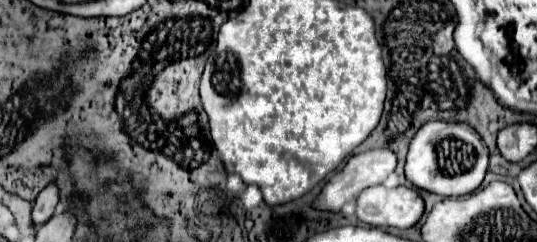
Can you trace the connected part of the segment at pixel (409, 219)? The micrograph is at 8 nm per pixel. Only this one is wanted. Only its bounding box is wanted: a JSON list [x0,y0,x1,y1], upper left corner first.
[356,178,424,226]

